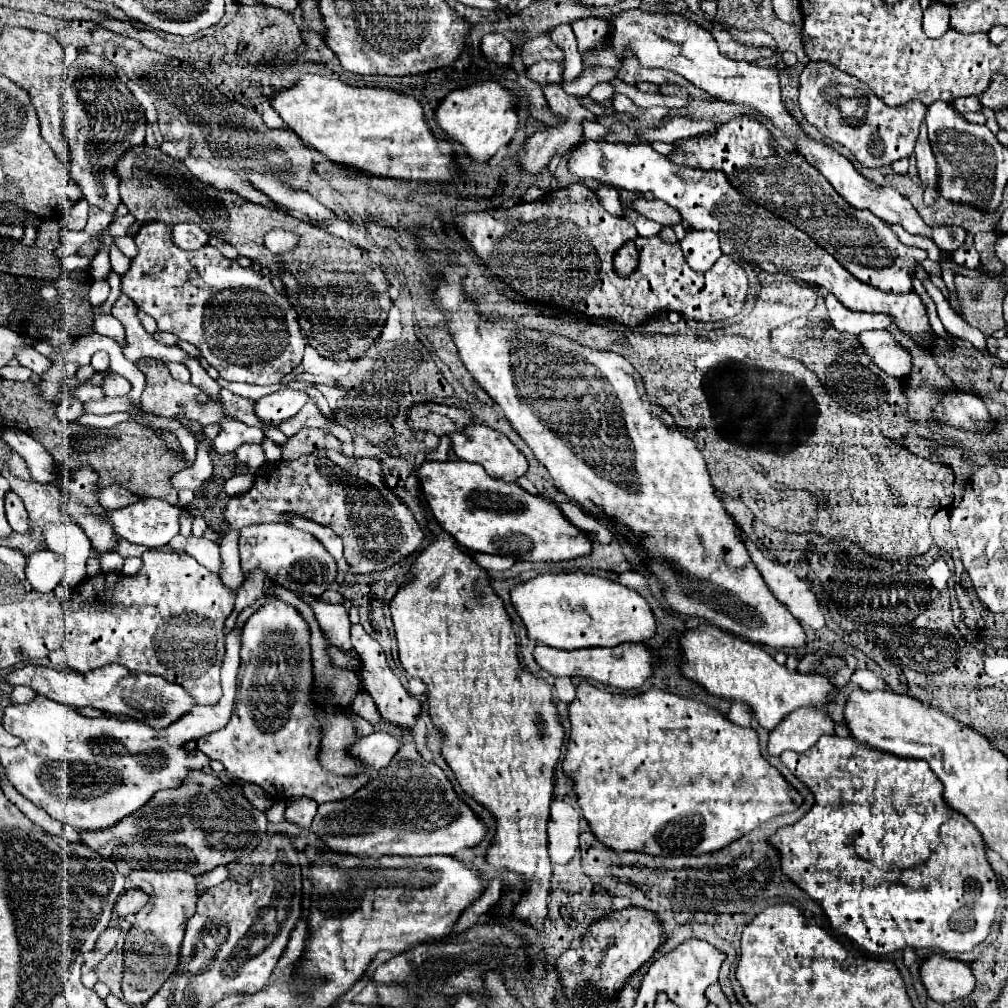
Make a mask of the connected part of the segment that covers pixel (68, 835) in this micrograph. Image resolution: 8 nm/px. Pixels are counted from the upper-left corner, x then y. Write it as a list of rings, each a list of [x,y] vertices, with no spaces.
[[[1,779],[1,789],[3,789],[3,793],[5,793],[5,797],[7,799],[11,799],[33,823],[37,823],[39,827],[43,827],[45,831],[49,831],[49,833],[53,833],[53,835],[59,835],[59,837],[65,837],[67,841],[73,841],[73,843],[81,843],[79,841],[79,835],[77,835],[77,831],[75,829],[71,829],[71,827],[67,827],[67,825],[61,825],[59,821],[55,821],[55,819],[51,819],[43,809],[39,809],[39,807],[35,807],[29,799],[25,799],[21,793],[17,793],[15,791],[15,787],[7,781],[7,779]]]

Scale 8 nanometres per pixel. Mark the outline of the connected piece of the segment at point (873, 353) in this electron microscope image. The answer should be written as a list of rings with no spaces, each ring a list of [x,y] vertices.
[[[863,331],[857,335],[857,341],[869,355],[871,363],[875,363],[887,375],[901,379],[903,373],[911,371],[909,353],[895,343],[889,331]]]

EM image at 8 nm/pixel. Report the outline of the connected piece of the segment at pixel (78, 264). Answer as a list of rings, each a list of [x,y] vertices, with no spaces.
[[[71,255],[71,257],[65,257],[61,261],[63,269],[69,269],[69,271],[77,271],[77,269],[89,269],[91,267],[91,259],[89,257],[79,257],[79,255]]]

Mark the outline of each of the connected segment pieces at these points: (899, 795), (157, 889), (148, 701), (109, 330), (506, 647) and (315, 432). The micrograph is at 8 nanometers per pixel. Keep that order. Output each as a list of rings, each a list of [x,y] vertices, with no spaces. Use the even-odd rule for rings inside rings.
[[[835,735],[821,737],[807,753],[795,753],[795,751],[781,753],[781,761],[815,795],[815,805],[795,825],[787,825],[787,827],[777,829],[775,835],[767,837],[767,843],[771,847],[775,847],[781,855],[781,871],[799,889],[803,889],[815,903],[821,905],[821,909],[823,909],[833,931],[847,935],[859,947],[863,947],[865,951],[869,951],[873,955],[887,955],[893,951],[901,951],[905,947],[943,949],[943,951],[953,951],[953,953],[965,953],[965,951],[973,949],[975,945],[979,945],[981,941],[987,939],[989,929],[991,929],[993,919],[995,919],[995,911],[1003,899],[1001,889],[999,889],[999,879],[993,873],[993,869],[985,857],[985,843],[983,843],[979,831],[975,829],[975,825],[971,825],[971,821],[967,817],[963,817],[961,813],[955,813],[945,803],[943,783],[939,781],[939,777],[935,777],[935,773],[931,773],[927,761],[901,759],[901,757],[891,755],[891,753],[879,753],[879,751],[867,749],[867,745],[859,745],[851,737],[835,737]],[[855,771],[859,771],[857,781],[853,781],[853,783],[857,783],[857,789],[853,789],[853,793],[851,793],[851,789],[847,785],[851,783],[851,779],[855,779]]]
[[[131,869],[127,877],[149,895],[149,903],[136,914],[136,921],[125,937],[121,993],[129,1005],[143,1005],[159,991],[159,985],[167,981],[179,961],[185,921],[195,913],[197,905],[197,883],[191,873],[179,869]]]
[[[25,665],[17,671],[11,671],[5,679],[9,685],[25,685],[33,689],[37,695],[59,701],[69,707],[97,707],[113,717],[133,717],[137,721],[143,721],[155,729],[167,727],[183,713],[191,711],[195,701],[187,697],[185,689],[179,689],[179,685],[171,685],[169,681],[163,681],[163,677],[147,675],[147,673],[131,673],[129,669],[123,669],[121,665],[105,665],[103,669],[95,669],[91,673],[75,673],[71,669],[51,669],[41,665]]]
[[[99,313],[95,317],[95,331],[99,331],[101,335],[107,335],[111,339],[115,339],[121,347],[127,345],[127,341],[125,341],[125,329],[123,329],[123,325],[113,315]]]
[[[429,509],[427,517],[435,541],[415,559],[415,565],[411,567],[413,577],[391,601],[399,663],[411,677],[419,677],[427,685],[427,713],[443,735],[441,755],[455,773],[463,793],[483,805],[497,823],[495,837],[485,853],[487,863],[527,875],[525,889],[515,901],[511,917],[537,931],[543,931],[549,913],[547,905],[553,877],[547,851],[547,823],[551,817],[549,807],[553,799],[555,767],[563,745],[561,737],[565,737],[563,727],[551,701],[551,687],[535,675],[525,673],[519,663],[519,645],[513,623],[503,607],[503,601],[489,587],[485,569],[481,569],[471,559],[469,551],[461,549],[455,539],[433,521]]]
[[[305,427],[291,435],[283,445],[283,461],[293,461],[303,453],[313,453],[313,449],[337,449],[341,451],[341,441],[323,429]]]

